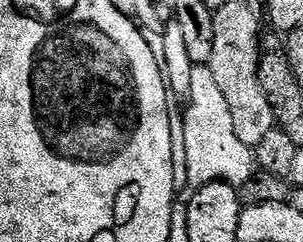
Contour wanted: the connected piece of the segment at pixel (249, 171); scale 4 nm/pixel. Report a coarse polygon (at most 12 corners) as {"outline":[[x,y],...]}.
{"outline":[[194,66],[180,137],[188,182],[243,186],[256,152],[209,66]]}

